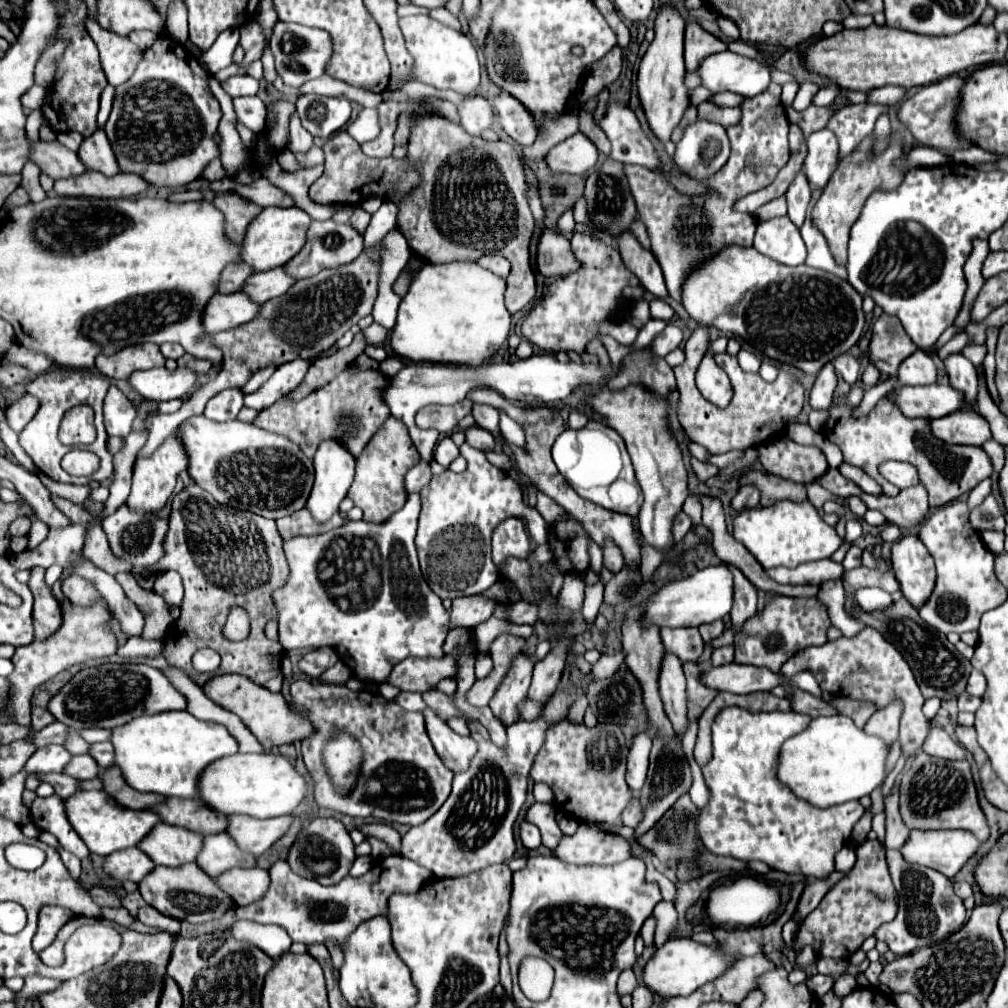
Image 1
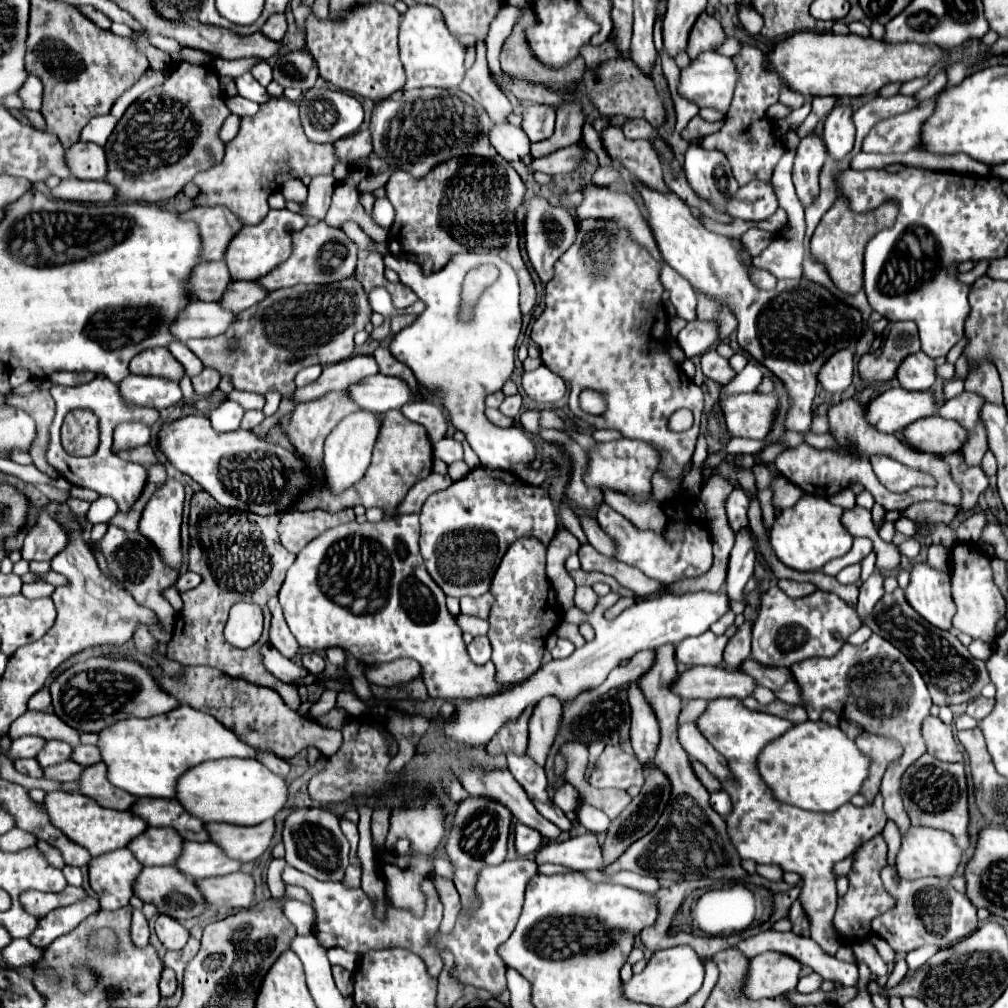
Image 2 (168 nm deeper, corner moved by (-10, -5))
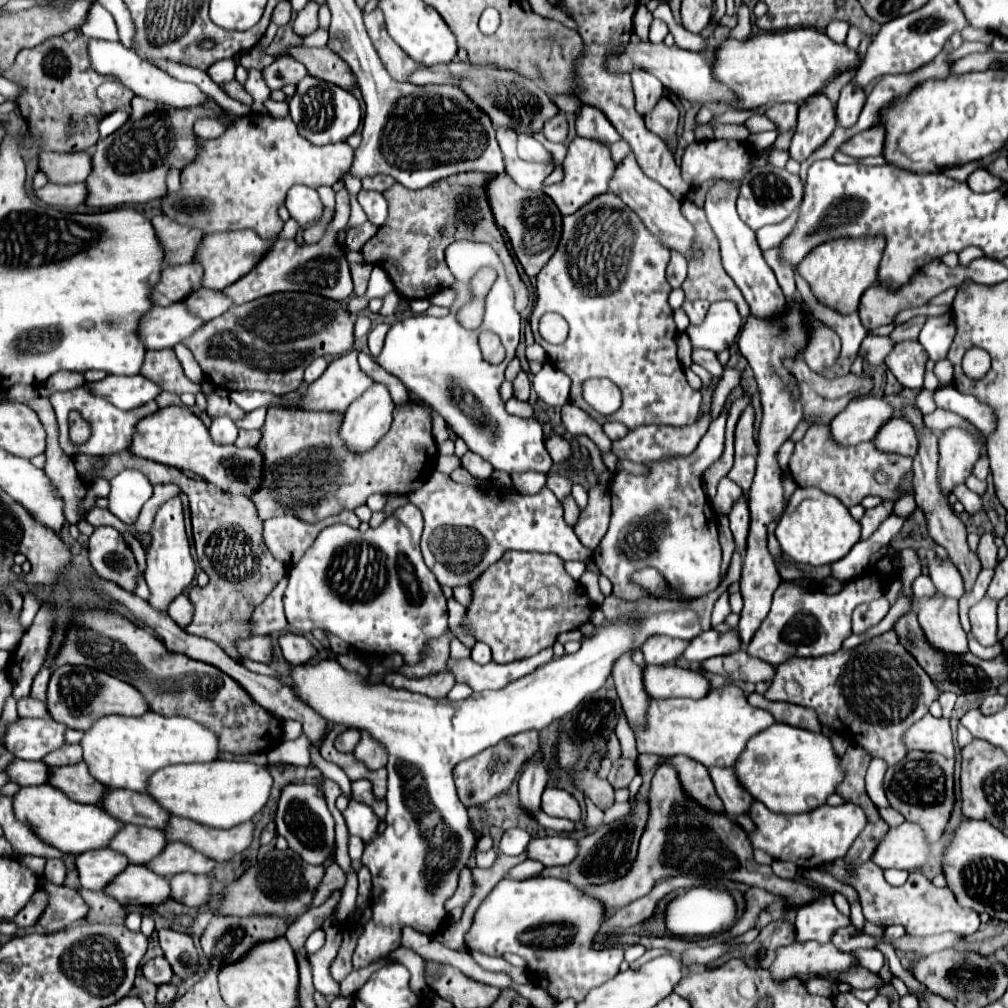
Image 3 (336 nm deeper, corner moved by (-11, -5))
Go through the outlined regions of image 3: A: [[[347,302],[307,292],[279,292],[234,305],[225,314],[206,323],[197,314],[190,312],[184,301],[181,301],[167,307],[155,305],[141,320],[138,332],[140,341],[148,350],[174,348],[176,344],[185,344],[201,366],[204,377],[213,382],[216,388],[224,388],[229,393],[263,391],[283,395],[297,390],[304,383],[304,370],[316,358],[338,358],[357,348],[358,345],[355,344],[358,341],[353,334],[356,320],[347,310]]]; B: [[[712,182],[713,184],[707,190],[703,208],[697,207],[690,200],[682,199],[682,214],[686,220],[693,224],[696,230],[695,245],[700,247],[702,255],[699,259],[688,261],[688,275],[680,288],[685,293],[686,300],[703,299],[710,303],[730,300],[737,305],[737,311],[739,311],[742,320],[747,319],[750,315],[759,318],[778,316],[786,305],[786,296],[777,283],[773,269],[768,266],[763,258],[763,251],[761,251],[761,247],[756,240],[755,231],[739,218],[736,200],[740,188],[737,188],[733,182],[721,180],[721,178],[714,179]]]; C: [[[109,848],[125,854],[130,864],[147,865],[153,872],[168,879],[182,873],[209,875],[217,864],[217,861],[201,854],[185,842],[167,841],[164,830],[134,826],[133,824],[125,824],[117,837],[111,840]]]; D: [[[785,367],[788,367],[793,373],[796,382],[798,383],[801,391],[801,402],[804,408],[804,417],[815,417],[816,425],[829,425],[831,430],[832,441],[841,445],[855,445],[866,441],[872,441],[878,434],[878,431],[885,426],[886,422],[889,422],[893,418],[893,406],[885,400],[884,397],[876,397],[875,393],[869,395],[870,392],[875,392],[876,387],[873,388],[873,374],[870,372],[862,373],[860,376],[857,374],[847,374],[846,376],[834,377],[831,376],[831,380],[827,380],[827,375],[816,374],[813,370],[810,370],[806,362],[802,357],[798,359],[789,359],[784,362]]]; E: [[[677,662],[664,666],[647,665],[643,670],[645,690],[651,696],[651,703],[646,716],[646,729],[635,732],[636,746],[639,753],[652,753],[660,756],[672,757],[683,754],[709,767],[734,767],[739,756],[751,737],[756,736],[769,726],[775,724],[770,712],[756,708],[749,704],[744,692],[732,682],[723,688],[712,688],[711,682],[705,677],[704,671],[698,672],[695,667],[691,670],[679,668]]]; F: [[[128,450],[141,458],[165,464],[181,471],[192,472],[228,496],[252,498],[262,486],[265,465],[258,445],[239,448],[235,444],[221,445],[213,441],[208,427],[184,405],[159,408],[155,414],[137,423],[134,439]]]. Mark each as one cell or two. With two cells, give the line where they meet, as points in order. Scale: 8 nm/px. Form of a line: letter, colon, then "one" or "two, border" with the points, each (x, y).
A: two, border (206, 323), (193, 333), (181, 342)
B: two, border (702, 208), (706, 220), (714, 233), (719, 248), (722, 268), (744, 297), (750, 314)
C: two, border (168, 841), (160, 852), (145, 864)
D: two, border (868, 395), (854, 398), (829, 421), (829, 424)
E: two, border (712, 688), (700, 698), (668, 697), (652, 699)
F: one

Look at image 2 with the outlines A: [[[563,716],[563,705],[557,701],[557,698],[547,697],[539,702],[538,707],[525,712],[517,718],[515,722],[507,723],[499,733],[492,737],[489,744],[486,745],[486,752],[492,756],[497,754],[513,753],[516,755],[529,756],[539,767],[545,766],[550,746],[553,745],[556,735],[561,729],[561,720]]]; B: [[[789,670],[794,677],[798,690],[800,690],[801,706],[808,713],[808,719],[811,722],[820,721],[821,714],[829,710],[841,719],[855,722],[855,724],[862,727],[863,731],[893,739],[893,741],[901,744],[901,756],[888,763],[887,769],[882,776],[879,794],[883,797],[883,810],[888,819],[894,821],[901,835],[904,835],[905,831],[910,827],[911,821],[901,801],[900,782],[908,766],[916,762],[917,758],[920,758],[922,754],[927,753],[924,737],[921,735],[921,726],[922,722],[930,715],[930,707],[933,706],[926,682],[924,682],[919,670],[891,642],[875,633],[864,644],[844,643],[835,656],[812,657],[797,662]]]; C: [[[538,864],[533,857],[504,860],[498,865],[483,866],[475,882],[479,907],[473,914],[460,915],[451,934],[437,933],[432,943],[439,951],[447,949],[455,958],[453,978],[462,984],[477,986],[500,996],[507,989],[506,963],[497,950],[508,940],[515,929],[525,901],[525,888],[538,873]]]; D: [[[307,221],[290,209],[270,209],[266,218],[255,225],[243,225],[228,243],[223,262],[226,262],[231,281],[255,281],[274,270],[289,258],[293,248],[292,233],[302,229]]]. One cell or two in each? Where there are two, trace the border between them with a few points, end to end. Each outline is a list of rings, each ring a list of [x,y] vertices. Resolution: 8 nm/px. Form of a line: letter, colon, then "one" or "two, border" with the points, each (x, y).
A: two, border (530, 712), (528, 733), (525, 753)
B: one
C: one
D: one

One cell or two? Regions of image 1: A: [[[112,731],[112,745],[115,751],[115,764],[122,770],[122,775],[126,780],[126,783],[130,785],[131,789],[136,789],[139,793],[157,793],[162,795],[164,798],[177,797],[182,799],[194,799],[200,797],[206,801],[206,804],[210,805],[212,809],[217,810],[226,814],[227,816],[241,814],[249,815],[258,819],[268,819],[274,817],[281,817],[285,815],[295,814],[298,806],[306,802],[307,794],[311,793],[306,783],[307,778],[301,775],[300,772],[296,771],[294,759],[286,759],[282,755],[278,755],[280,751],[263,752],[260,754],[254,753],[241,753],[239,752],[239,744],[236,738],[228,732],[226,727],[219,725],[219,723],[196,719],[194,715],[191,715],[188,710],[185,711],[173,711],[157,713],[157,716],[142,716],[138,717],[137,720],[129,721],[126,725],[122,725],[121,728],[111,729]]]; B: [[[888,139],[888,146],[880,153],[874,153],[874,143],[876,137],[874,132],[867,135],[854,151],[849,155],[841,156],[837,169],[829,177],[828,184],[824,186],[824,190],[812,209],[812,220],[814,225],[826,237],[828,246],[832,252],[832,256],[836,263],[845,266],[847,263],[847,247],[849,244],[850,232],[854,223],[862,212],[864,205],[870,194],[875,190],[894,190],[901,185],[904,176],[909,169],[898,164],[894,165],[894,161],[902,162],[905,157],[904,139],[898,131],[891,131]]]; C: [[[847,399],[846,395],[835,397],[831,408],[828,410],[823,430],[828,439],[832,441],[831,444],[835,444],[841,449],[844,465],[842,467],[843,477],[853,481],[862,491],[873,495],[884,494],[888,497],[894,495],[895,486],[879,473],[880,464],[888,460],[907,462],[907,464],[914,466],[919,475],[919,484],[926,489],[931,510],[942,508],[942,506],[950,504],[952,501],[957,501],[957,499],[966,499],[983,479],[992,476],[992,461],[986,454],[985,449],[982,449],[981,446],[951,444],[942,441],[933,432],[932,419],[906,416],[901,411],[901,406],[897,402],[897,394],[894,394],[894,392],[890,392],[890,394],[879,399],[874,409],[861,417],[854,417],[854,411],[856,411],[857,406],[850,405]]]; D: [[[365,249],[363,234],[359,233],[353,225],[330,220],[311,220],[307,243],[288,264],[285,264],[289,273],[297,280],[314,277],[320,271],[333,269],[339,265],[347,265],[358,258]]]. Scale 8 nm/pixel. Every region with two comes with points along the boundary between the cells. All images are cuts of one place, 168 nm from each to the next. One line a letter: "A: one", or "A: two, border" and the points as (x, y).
A: two, border (239, 752), (217, 758), (204, 770), (200, 777), (200, 796)
B: one
C: two, border (844, 465), (853, 465), (861, 469), (879, 486), (882, 493)
D: one

